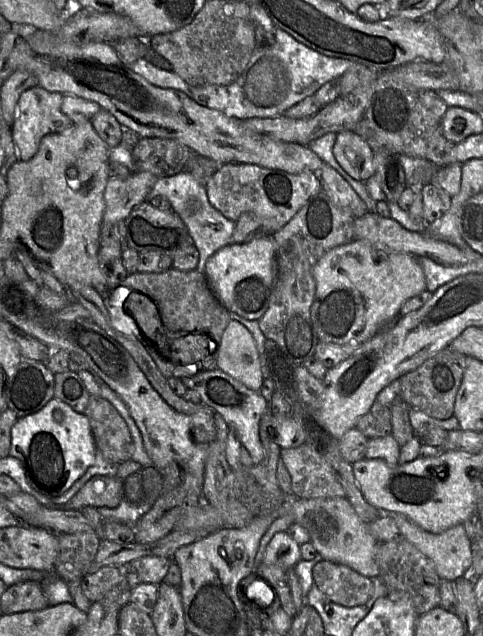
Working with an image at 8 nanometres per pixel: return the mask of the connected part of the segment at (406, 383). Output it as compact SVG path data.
M447 347L400 378L400 395L412 408L437 419L449 419L454 415L456 395L462 383L466 366L467 356Z

